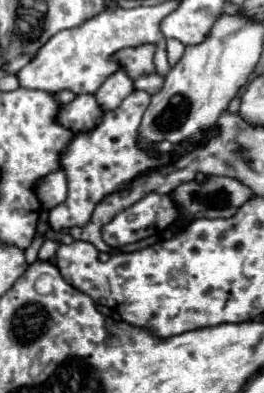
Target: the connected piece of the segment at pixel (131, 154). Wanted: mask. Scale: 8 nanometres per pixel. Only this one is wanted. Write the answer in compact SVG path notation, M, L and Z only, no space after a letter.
M132 91L118 109L106 111L100 127L88 131L88 133L78 133L72 143L68 145L64 157L62 157L62 169L68 175L68 199L54 207L50 211L50 227L54 231L70 229L76 225L86 225L86 221L92 215L92 209L98 205L98 201L104 199L104 195L116 193L130 185L140 173L146 169L154 169L158 165L170 163L170 151L174 149L168 141L158 143L158 149L164 153L162 157L150 157L148 153L136 149L136 139L138 139L138 127L140 119L150 103L150 95L146 91Z

